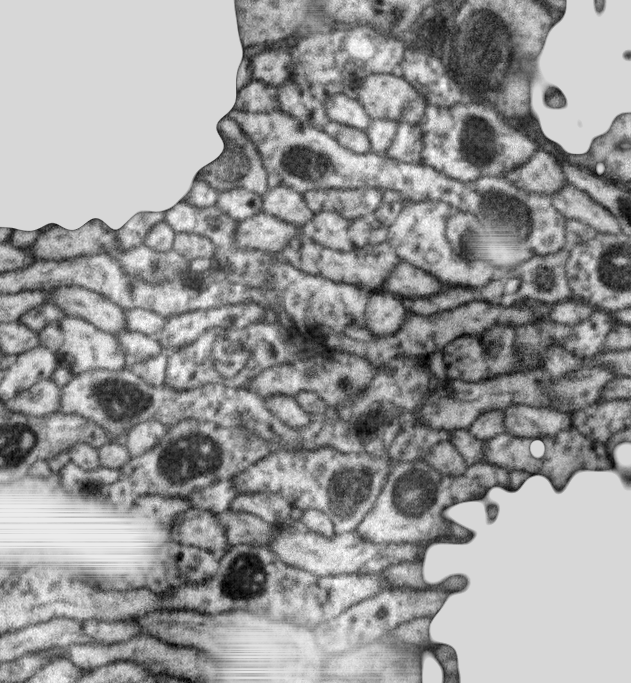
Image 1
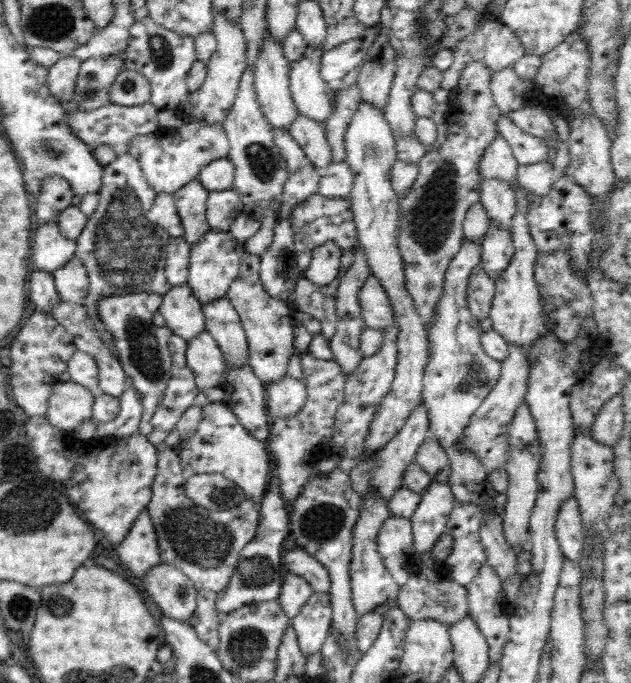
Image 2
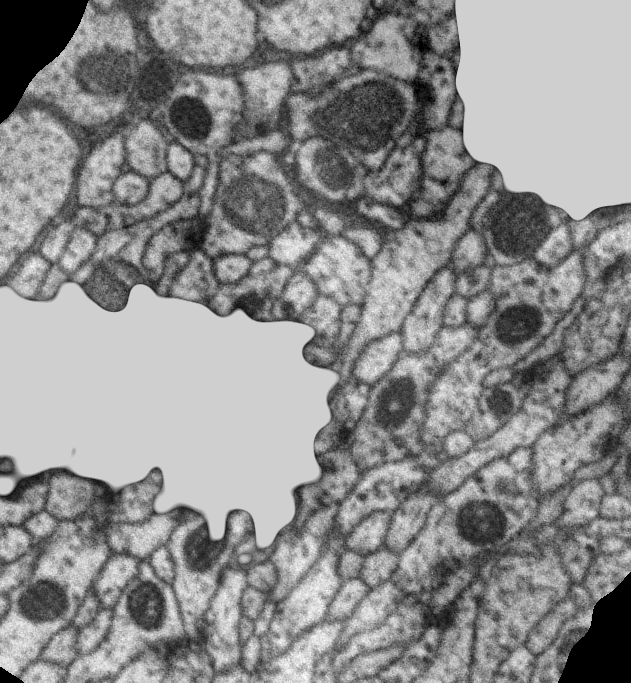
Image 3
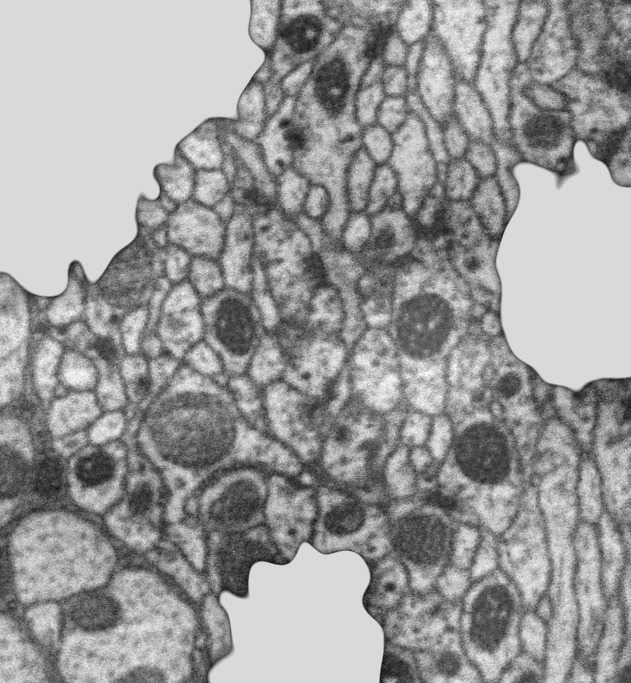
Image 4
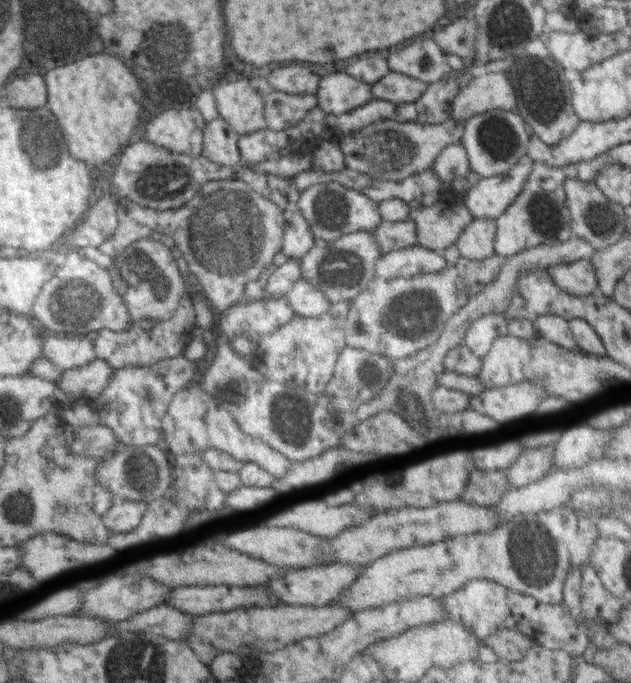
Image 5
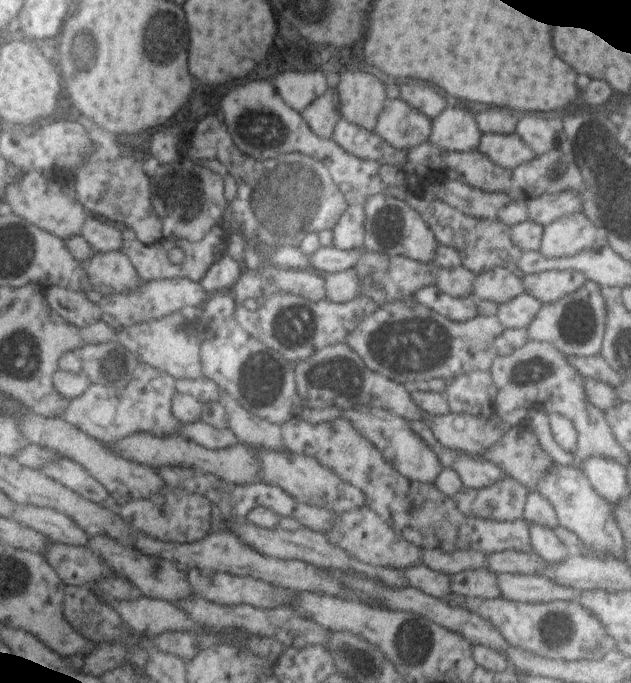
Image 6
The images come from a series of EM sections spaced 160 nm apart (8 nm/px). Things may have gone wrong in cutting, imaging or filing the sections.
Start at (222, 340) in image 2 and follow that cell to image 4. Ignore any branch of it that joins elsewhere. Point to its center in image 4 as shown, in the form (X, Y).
(205, 275)

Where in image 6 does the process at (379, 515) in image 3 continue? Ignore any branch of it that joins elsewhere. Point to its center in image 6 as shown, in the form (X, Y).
(448, 564)

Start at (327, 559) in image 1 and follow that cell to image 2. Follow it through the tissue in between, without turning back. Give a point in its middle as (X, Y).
(516, 314)

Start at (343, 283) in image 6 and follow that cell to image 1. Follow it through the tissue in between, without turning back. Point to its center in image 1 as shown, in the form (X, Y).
(386, 314)

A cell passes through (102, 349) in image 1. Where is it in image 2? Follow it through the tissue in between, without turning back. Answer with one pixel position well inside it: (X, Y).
(314, 99)

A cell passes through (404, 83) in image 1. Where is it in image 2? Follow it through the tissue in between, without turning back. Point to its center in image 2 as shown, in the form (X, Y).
(70, 405)

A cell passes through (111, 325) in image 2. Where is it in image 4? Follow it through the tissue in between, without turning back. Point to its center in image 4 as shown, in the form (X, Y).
(133, 325)

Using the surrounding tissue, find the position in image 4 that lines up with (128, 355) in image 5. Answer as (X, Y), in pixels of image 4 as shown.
(307, 534)

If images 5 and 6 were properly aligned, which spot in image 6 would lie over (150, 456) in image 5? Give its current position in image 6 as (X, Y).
(119, 349)

